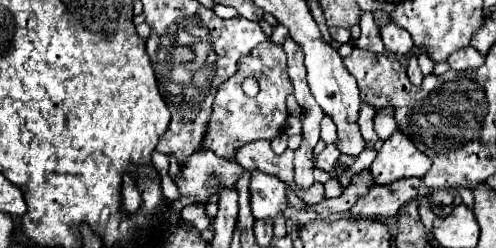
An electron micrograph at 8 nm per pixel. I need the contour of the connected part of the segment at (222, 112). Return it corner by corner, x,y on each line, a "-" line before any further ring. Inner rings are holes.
266,41
264,45
254,47
246,57
238,61
238,71
224,85
220,85
214,99
212,125
208,125
208,139
204,139
202,150
211,150
220,157
234,159
236,149
250,141
258,139
276,139
284,131
284,123
290,113
286,109
286,97
292,95
292,81
286,71
286,53
282,45
-
246,77
254,77
260,85
256,97
246,97
242,83

